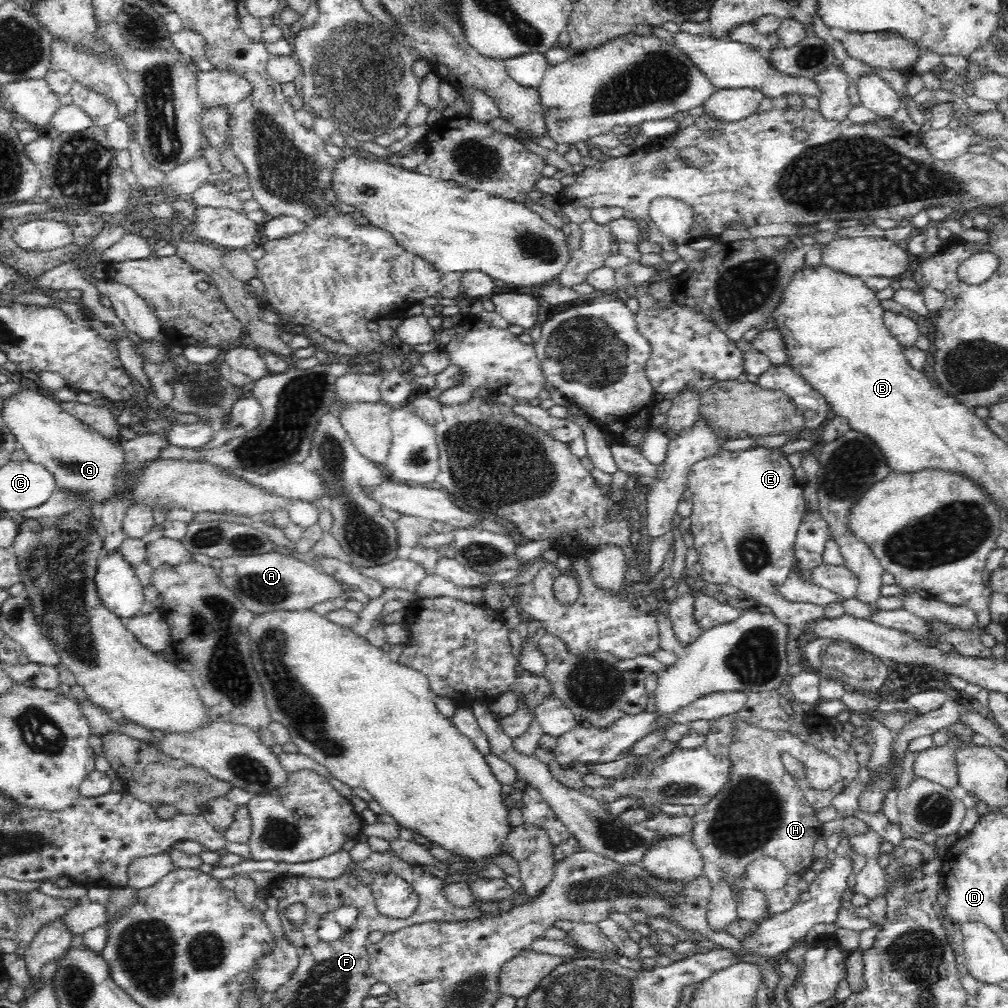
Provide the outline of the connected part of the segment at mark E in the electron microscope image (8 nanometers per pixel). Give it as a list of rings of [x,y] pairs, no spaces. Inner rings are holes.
[[[768,446],[722,450],[692,465],[687,486],[694,502],[690,532],[706,582],[736,586],[800,632],[808,633],[825,618],[824,608],[817,604],[795,604],[777,596],[777,586],[788,576],[797,530],[806,514],[803,484],[796,481],[788,455]]]

